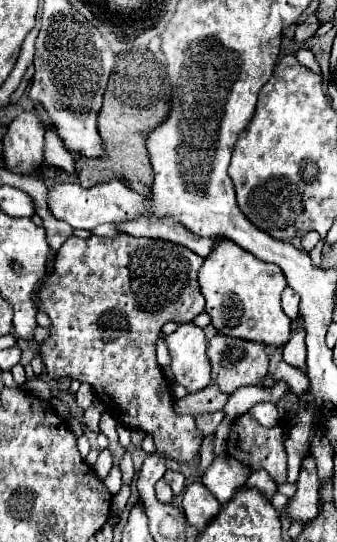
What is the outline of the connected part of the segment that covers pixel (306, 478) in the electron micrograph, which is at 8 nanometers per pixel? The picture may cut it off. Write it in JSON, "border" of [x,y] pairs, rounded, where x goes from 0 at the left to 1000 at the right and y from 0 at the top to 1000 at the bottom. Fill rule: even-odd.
{"border":[[[905,841],[893,849],[893,875],[881,889],[881,911],[869,915],[858,930],[858,952],[864,959],[917,963],[929,948],[941,948],[941,919],[947,919],[947,878],[941,878],[941,856],[929,841]]]}

